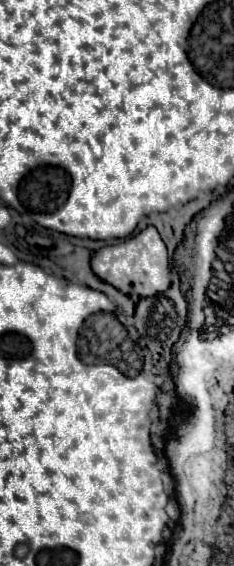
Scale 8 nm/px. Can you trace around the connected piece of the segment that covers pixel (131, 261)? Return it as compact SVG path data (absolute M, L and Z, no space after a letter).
M146 227L136 237L130 237L124 243L102 247L90 261L92 271L98 279L116 287L126 295L152 297L156 293L164 293L170 287L170 269L168 269L168 253L162 243L158 231L154 227Z

